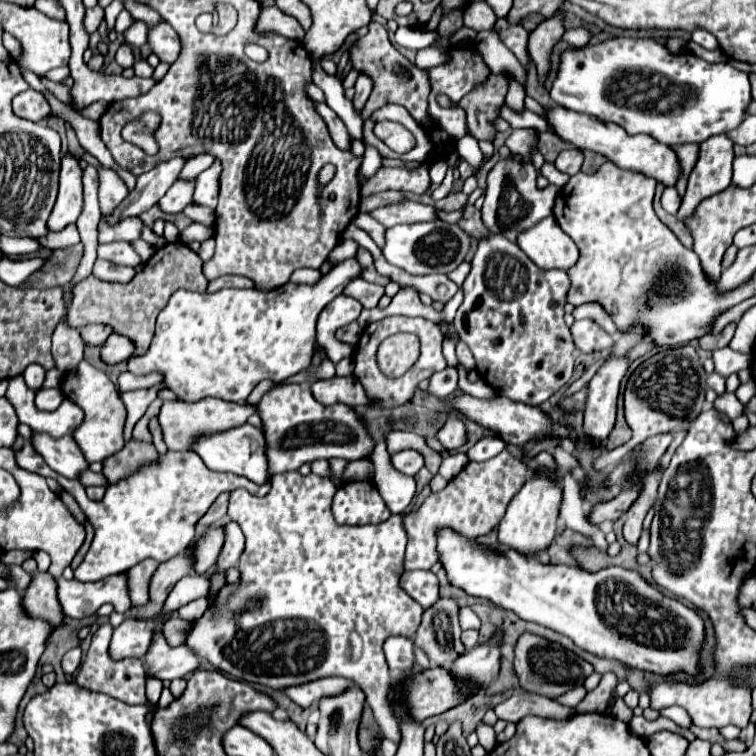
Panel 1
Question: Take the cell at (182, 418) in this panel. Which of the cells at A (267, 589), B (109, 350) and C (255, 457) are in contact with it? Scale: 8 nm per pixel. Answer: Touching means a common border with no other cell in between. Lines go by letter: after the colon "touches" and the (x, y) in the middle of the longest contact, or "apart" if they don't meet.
A: apart
B: apart
C: touches (216, 432)

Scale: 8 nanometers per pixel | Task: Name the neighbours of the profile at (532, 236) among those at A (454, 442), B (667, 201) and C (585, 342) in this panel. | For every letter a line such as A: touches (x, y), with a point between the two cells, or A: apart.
A: apart
B: apart
C: apart

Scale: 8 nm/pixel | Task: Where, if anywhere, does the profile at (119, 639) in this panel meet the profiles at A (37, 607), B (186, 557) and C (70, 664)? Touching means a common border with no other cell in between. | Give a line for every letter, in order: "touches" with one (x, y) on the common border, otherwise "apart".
A: apart
B: touches (137, 619)
C: apart

